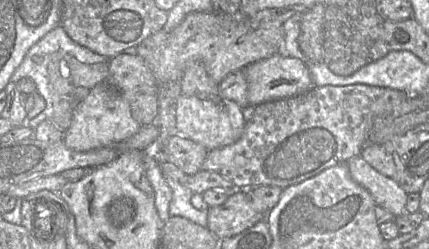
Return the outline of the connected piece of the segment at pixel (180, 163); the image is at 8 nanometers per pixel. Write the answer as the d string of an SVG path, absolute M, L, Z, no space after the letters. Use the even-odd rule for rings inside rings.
M177 134L167 139L163 152L169 161L190 176L202 170L202 164L209 153L204 146Z

